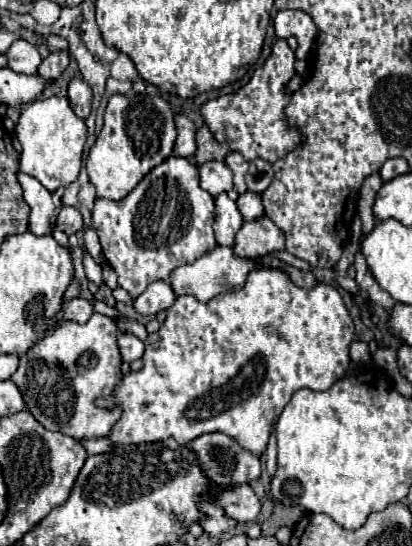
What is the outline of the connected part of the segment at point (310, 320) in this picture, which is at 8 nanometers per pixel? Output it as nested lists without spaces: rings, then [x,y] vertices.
[[[256,269],[248,275],[240,291],[220,293],[208,303],[200,303],[192,295],[182,295],[166,313],[162,327],[154,335],[148,335],[146,353],[142,355],[144,367],[126,373],[110,397],[96,399],[98,407],[108,411],[118,407],[122,411],[108,433],[112,447],[156,443],[168,437],[180,445],[188,445],[202,433],[222,431],[234,437],[244,449],[262,455],[272,421],[290,403],[292,395],[300,389],[324,391],[332,387],[350,363],[354,323],[340,293],[322,283],[312,289],[300,289],[278,269]]]

